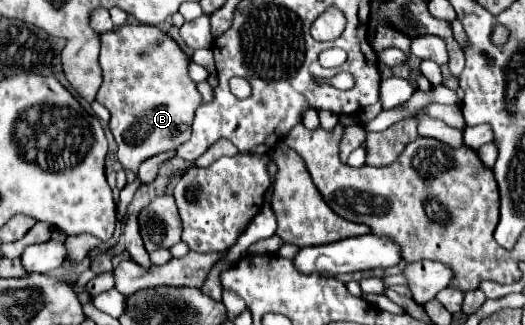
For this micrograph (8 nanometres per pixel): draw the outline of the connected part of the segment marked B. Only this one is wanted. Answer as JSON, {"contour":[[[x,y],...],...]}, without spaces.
{"contour":[[[121,25],[101,35],[99,65],[103,69],[103,83],[99,87],[97,101],[103,103],[111,113],[109,129],[119,145],[117,157],[125,169],[137,173],[137,167],[145,159],[167,153],[189,139],[193,115],[201,103],[201,95],[195,89],[195,83],[189,79],[187,55],[177,47],[177,43],[171,37],[167,37],[161,29],[151,25]]]}

